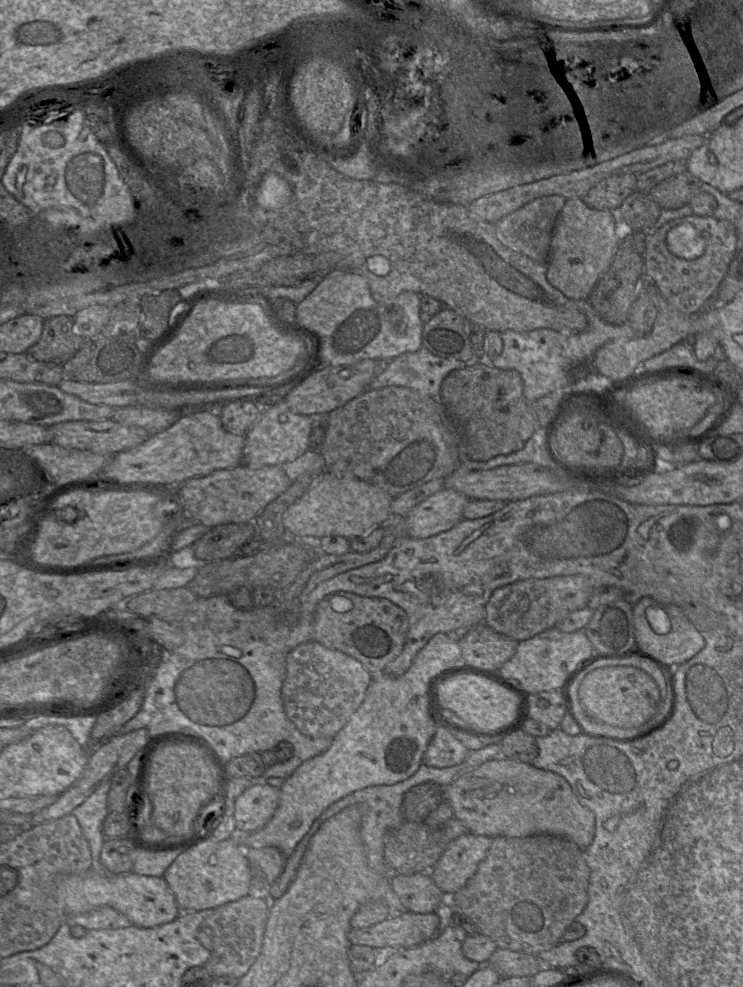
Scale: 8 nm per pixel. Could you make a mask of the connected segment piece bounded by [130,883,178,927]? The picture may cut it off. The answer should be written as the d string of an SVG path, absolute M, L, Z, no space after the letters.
M167 883L156 885L156 889L151 889L150 896L154 907L151 912L142 910L130 912L130 918L136 922L136 925L151 927L169 922L178 916L178 906Z

